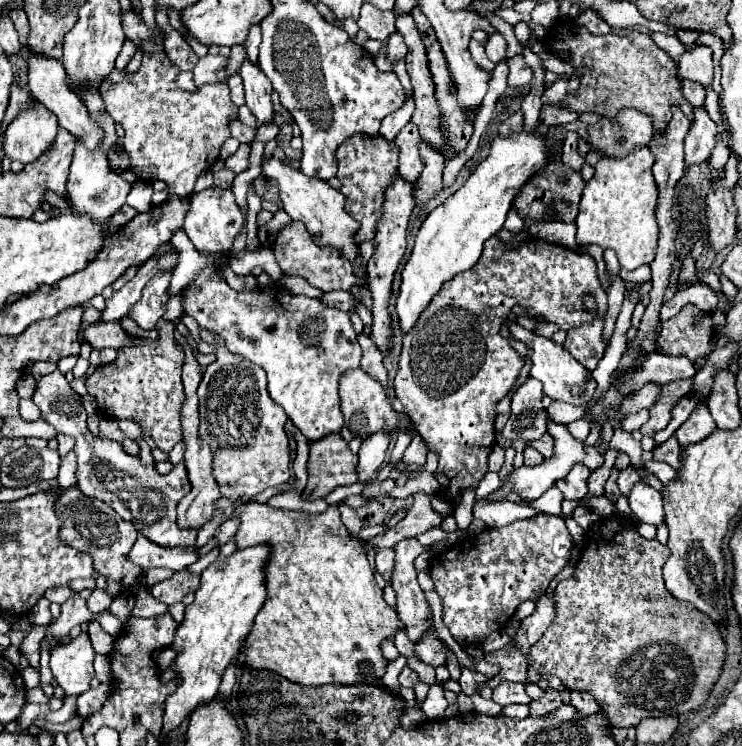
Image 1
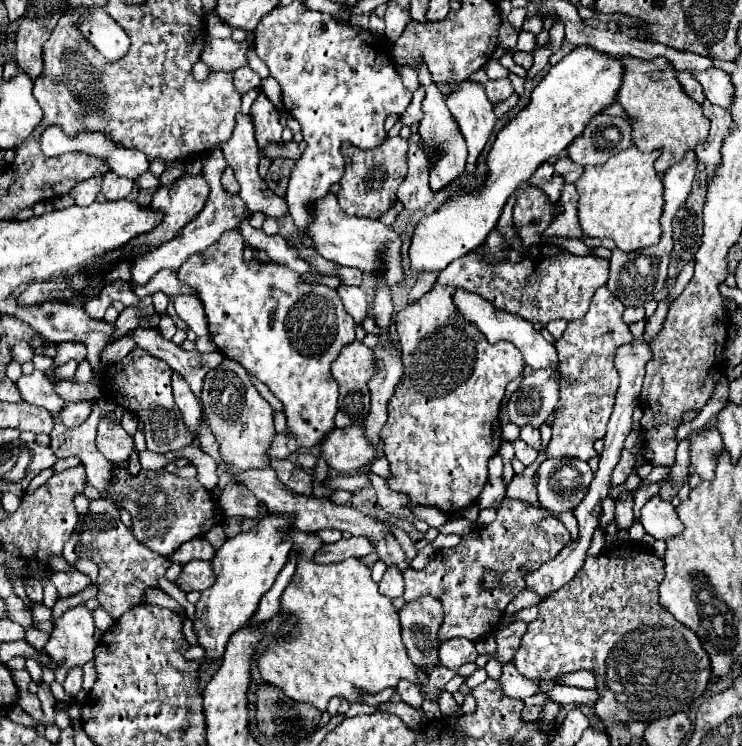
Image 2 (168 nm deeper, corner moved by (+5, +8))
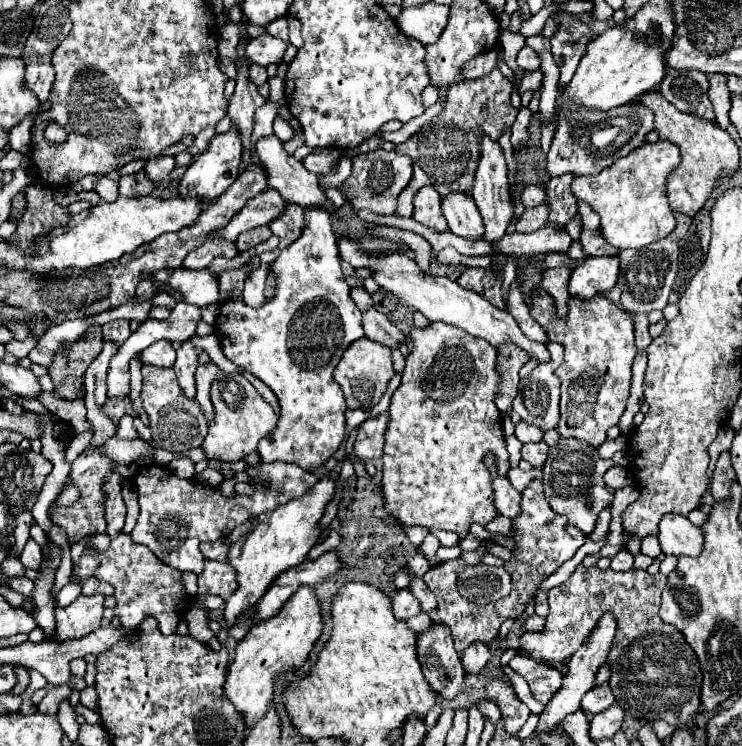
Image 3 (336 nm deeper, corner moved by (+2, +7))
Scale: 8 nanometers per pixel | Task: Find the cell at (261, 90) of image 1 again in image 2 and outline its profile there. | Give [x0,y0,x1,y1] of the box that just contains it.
[250,90,282,156]

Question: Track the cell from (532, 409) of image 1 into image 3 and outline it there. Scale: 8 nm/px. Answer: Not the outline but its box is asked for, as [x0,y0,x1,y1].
[513,342,563,431]

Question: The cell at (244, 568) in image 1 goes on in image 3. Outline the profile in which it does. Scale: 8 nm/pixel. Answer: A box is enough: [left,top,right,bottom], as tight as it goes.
[223,479,335,625]

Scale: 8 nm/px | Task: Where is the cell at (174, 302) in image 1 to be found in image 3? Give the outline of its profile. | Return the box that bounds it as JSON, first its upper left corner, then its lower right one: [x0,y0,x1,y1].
[141,341,175,367]

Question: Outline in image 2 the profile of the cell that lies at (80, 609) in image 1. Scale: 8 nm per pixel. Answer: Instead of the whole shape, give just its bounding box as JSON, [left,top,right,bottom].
[50,572,90,598]

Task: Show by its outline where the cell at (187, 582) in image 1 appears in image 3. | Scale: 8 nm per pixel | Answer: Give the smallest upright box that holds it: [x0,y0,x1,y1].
[199,561,237,599]

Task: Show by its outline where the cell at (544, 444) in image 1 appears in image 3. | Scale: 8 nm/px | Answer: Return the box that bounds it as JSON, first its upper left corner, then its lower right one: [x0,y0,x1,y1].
[515,421,543,443]

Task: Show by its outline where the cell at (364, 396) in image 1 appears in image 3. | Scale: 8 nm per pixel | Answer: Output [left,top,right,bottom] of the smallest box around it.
[335,337,393,409]

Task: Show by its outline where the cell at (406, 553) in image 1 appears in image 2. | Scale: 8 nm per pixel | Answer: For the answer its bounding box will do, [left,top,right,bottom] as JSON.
[400,596,442,668]

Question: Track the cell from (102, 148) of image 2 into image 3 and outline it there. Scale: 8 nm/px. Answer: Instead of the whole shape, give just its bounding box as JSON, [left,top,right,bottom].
[145,157,175,181]

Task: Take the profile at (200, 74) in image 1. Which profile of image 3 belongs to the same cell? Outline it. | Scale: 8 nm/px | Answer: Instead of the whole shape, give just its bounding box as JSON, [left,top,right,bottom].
[247,33,289,67]

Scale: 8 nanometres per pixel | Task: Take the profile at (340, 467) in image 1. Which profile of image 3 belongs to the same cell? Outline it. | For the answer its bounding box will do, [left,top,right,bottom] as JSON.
[355,413,389,461]

